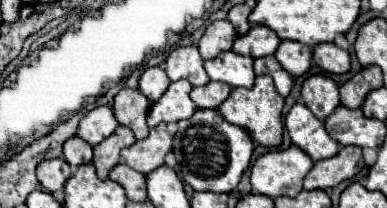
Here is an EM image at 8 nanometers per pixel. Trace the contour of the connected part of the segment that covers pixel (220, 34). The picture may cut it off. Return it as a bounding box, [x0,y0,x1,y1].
[198,20,236,60]

